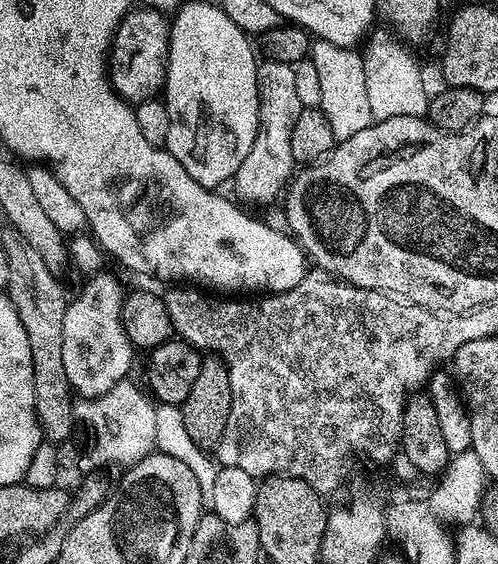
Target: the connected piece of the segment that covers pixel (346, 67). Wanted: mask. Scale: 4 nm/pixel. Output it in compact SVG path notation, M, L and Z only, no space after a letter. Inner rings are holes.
M314 39L311 44L311 59L319 77L321 94L320 110L331 125L334 141L340 142L367 130L375 123L371 105L367 99L367 78L363 78L363 55L352 48L335 46L335 42Z

